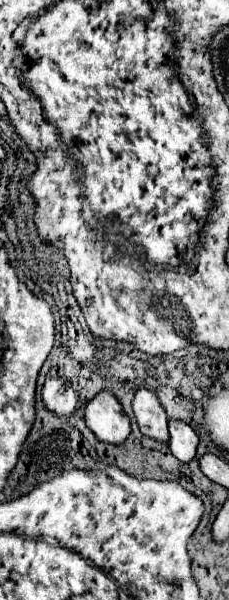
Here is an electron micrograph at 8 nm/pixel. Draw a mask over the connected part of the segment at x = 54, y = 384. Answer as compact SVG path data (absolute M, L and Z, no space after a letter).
M55 376L55 378L47 378L41 390L41 398L43 404L49 410L53 410L57 416L69 416L77 408L79 392L67 378Z

